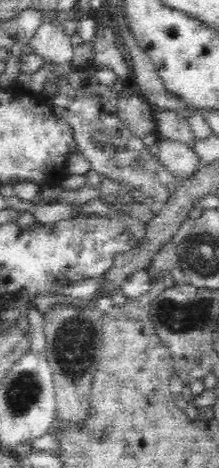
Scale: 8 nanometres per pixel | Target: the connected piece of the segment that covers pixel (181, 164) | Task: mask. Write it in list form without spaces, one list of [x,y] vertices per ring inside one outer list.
[[[166,138],[159,143],[160,160],[179,172],[181,176],[187,176],[199,165],[199,156],[190,144]]]

